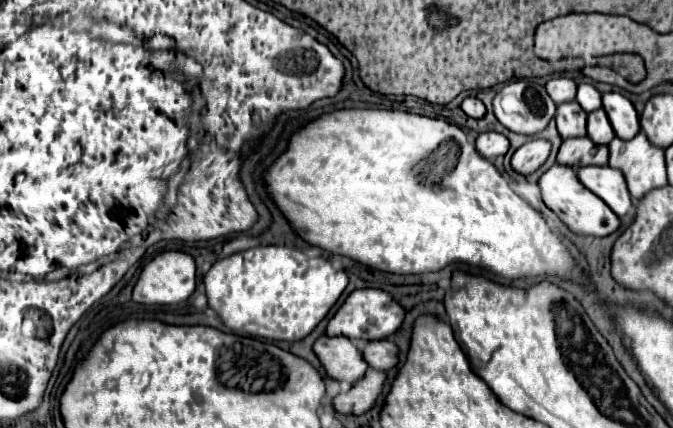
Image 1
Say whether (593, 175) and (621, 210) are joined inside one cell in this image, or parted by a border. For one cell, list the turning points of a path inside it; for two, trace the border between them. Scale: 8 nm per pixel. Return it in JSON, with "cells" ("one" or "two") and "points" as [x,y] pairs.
{"cells":"one","points":[[597,190],[621,208]]}

